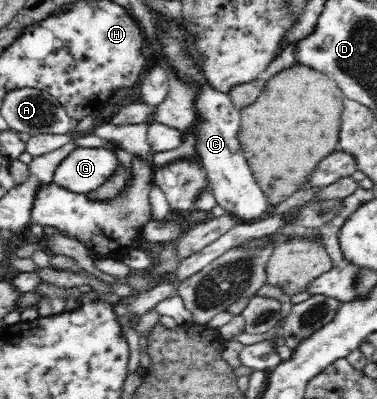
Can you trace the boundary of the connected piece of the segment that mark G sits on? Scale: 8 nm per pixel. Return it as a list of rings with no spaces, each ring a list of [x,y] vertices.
[[[75,148],[56,167],[53,181],[72,192],[87,193],[104,183],[119,164],[113,150]]]

